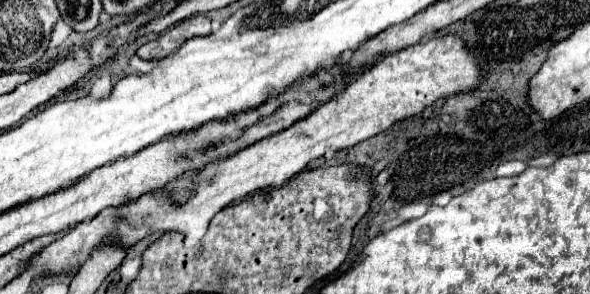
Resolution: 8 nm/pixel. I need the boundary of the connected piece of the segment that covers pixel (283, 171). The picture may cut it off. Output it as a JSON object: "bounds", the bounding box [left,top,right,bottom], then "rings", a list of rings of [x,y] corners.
{"bounds":[28,34,482,274],"rings":[[[454,34],[444,38],[430,38],[428,42],[404,48],[404,52],[386,56],[380,60],[380,64],[362,72],[344,90],[340,90],[334,100],[324,102],[314,112],[310,112],[310,116],[294,122],[290,128],[262,138],[256,144],[236,152],[234,156],[220,160],[218,164],[214,162],[206,166],[204,172],[200,172],[200,178],[196,178],[196,196],[186,204],[176,206],[166,198],[144,194],[124,208],[106,208],[92,220],[76,224],[74,230],[70,230],[64,238],[52,242],[48,248],[36,254],[28,268],[38,268],[42,274],[48,274],[80,266],[108,234],[116,234],[124,246],[134,246],[146,234],[174,230],[186,234],[184,244],[186,248],[192,248],[206,234],[212,216],[230,202],[246,198],[248,194],[266,186],[282,186],[292,176],[302,172],[310,160],[316,160],[326,152],[352,148],[358,142],[388,130],[394,122],[416,116],[420,110],[432,106],[440,98],[474,88],[480,80],[482,68],[476,64],[476,60],[472,60],[462,40]]]}

